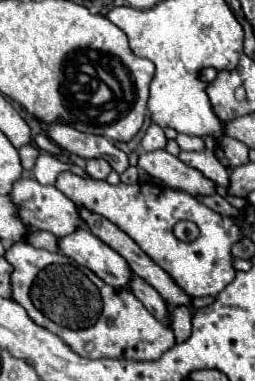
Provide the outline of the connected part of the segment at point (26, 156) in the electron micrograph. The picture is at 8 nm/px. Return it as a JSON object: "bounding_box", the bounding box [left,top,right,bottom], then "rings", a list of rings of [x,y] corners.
{"bounding_box":[19,145,39,169],"rings":[[[25,145],[25,147],[19,149],[19,155],[21,155],[21,165],[23,165],[25,169],[33,169],[33,163],[35,163],[39,151],[37,151],[33,145]]]}

